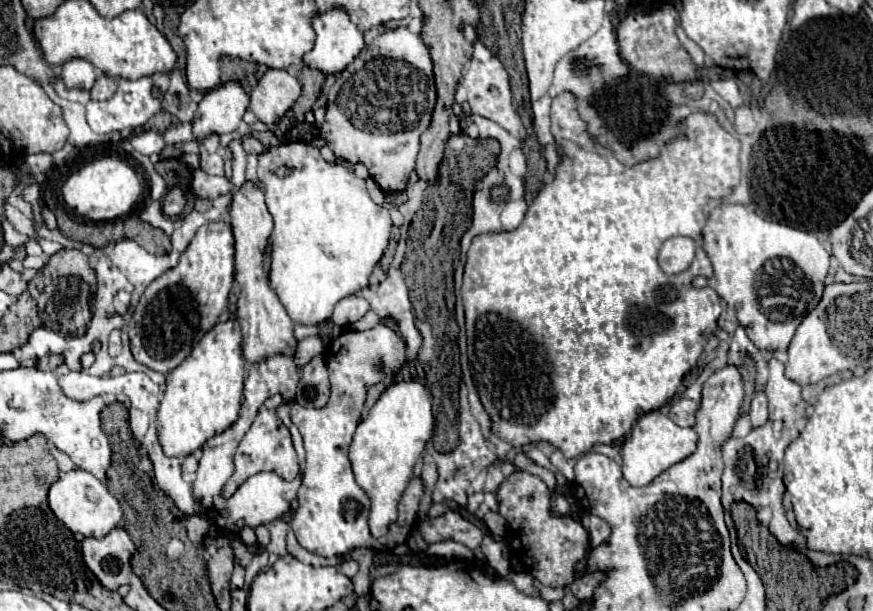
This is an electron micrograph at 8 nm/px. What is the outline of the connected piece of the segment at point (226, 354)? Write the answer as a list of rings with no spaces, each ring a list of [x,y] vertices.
[[[236,317],[217,323],[193,347],[189,357],[167,375],[167,389],[159,405],[157,435],[169,457],[189,455],[215,433],[225,431],[239,417],[245,381],[243,337]]]

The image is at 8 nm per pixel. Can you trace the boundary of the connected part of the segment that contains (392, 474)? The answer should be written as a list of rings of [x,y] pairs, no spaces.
[[[405,379],[389,385],[371,407],[369,415],[357,425],[353,443],[349,447],[349,461],[353,465],[355,481],[367,491],[371,499],[369,527],[373,537],[383,537],[389,525],[397,519],[397,501],[413,477],[413,467],[431,439],[435,423],[435,409],[431,393],[419,379]]]

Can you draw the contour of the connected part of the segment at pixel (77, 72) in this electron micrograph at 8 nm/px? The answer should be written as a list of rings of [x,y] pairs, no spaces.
[[[71,59],[71,61],[67,61],[63,65],[61,79],[63,79],[65,87],[69,87],[69,89],[85,89],[85,91],[89,91],[95,85],[97,71],[85,59]]]

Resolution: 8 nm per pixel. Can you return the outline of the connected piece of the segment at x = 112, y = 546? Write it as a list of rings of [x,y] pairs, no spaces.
[[[117,527],[103,539],[85,537],[81,549],[87,567],[95,573],[103,587],[113,591],[129,583],[129,577],[133,573],[129,555],[135,553],[135,545],[125,529]]]

